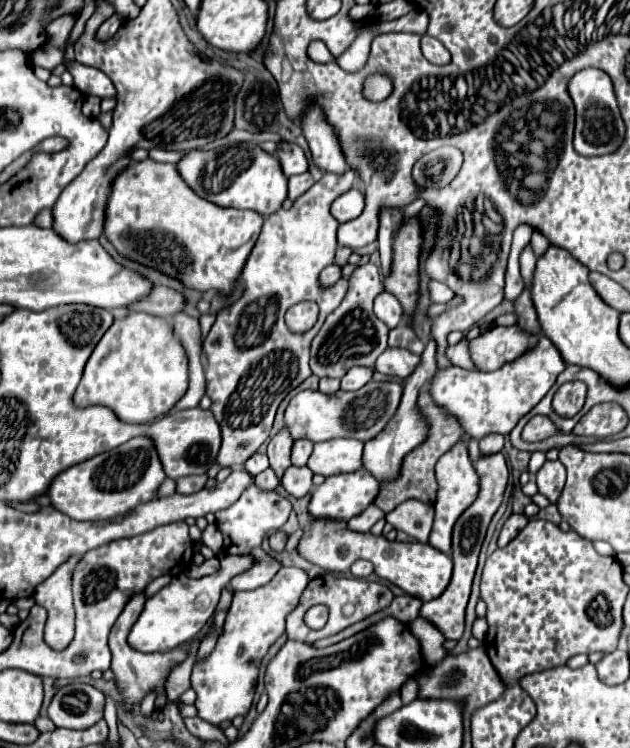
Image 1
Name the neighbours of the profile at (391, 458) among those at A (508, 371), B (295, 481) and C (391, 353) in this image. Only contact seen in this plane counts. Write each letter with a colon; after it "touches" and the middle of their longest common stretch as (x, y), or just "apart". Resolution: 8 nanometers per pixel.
A: touches (432, 378)
B: apart
C: touches (413, 369)

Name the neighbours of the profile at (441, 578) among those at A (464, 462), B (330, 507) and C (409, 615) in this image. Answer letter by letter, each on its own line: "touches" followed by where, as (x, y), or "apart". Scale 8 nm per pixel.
A: touches (438, 548)
B: touches (331, 518)
C: touches (415, 596)

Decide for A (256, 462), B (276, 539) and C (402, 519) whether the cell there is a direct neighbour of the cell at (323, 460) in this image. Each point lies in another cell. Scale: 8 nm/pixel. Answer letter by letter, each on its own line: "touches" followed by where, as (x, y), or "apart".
A: apart
B: apart
C: apart

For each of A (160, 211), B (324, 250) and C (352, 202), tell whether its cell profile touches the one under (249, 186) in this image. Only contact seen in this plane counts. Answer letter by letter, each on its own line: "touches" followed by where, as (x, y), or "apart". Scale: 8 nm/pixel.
A: touches (214, 202)
B: touches (273, 212)
C: apart

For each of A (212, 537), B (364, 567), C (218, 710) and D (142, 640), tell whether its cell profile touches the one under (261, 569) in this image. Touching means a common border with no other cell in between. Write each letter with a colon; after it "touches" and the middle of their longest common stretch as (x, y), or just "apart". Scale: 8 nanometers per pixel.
A: apart
B: apart
C: touches (260, 586)
D: touches (243, 571)

